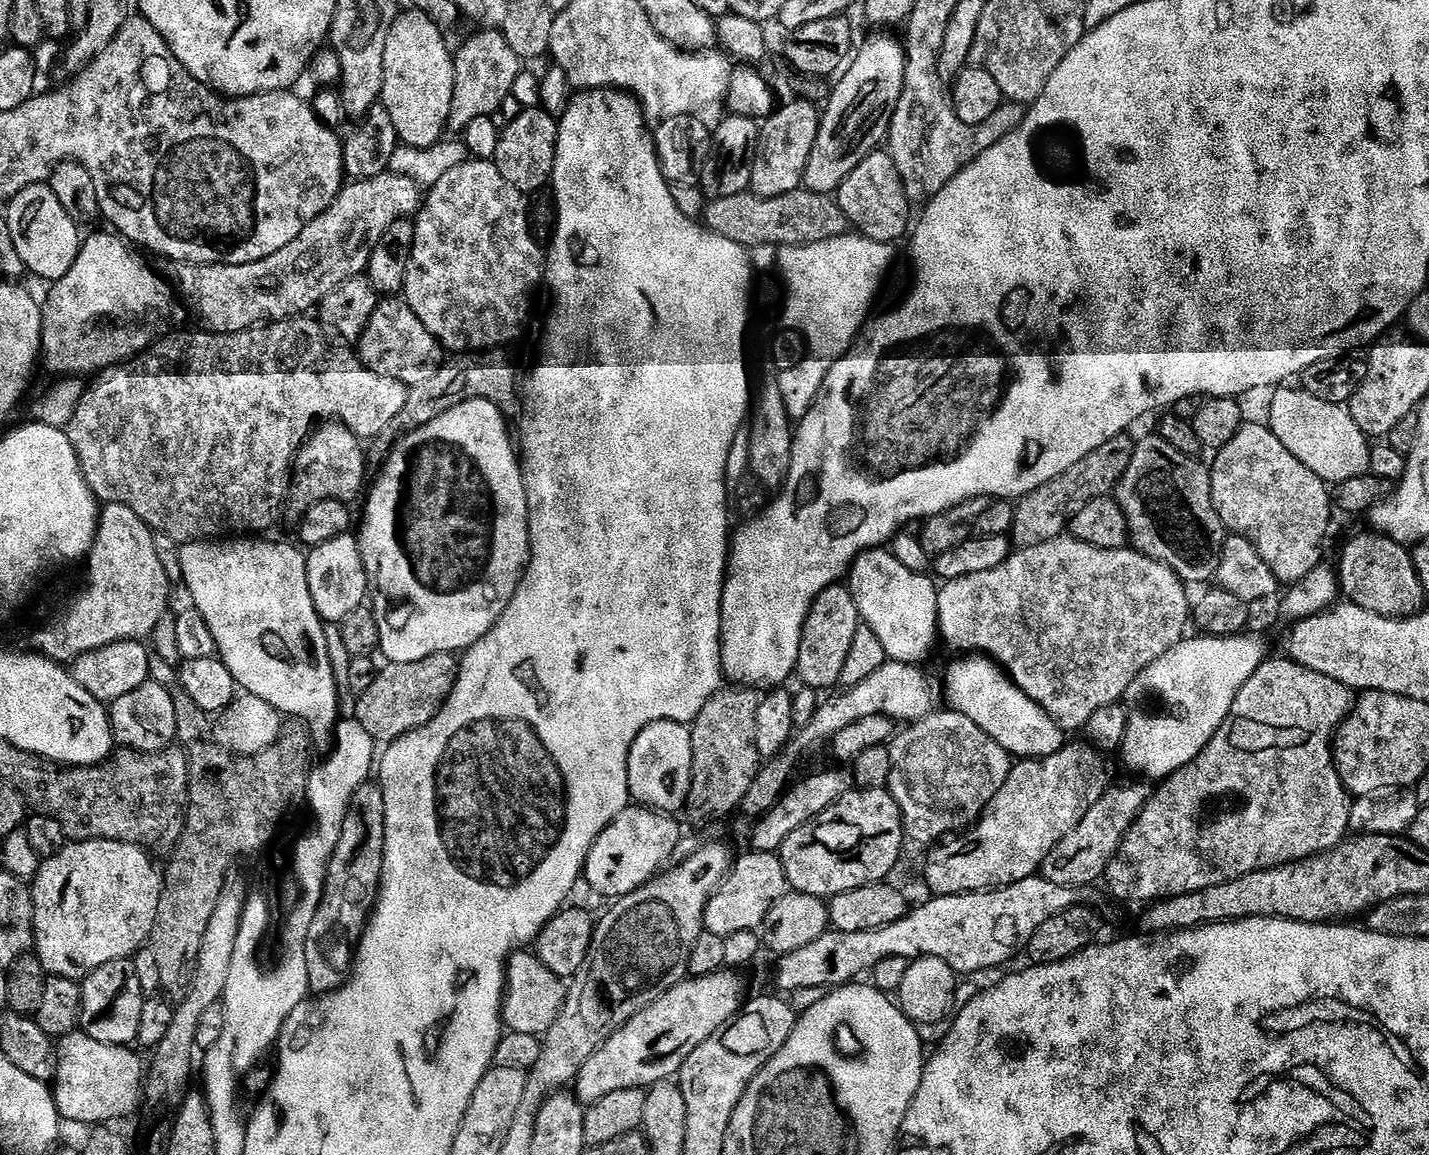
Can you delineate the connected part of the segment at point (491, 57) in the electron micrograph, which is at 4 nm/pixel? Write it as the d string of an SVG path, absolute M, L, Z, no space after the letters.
M503 31L480 32L470 37L460 49L455 49L454 102L450 106L447 131L463 134L474 118L495 117L496 111L504 103L509 103L512 87L520 71L521 58L514 54L514 50L510 50L510 42L506 42Z

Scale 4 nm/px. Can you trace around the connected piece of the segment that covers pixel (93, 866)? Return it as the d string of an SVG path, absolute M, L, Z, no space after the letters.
M78 840L69 842L58 854L41 863L35 880L31 881L32 931L34 955L39 958L48 976L83 981L98 966L135 957L149 943L154 922L158 918L158 902L162 876L152 865L145 849L117 840Z

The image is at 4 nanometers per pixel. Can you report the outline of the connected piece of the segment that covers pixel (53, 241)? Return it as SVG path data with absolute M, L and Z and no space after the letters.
M47 183L32 184L13 196L7 208L10 238L14 238L18 258L22 258L25 269L47 282L61 280L78 258L82 235L76 229L79 228L77 221L72 220L66 210L62 210L62 202L58 202L52 187Z

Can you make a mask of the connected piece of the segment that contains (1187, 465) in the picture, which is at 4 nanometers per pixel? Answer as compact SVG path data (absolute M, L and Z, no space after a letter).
M1152 434L1137 443L1134 458L1130 458L1130 466L1114 493L1114 499L1120 503L1124 519L1128 522L1131 547L1170 566L1170 570L1178 573L1188 586L1204 584L1215 577L1226 539L1222 518L1218 518L1218 510L1214 510L1212 473L1207 463L1200 462L1197 457L1182 454L1182 450L1174 450L1174 446L1158 434Z

